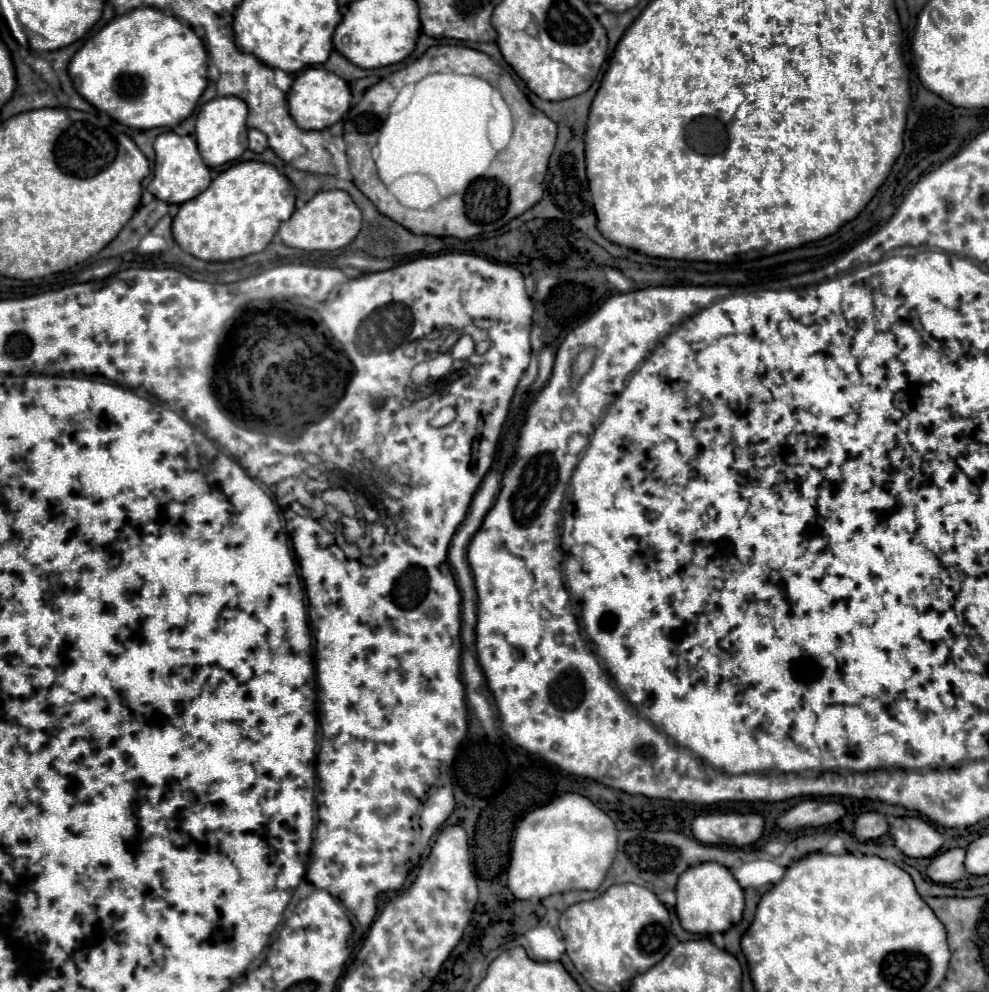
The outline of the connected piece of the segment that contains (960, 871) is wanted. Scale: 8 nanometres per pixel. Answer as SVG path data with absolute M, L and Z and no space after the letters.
M948 849L938 853L926 869L926 875L934 883L954 883L964 875L964 849Z

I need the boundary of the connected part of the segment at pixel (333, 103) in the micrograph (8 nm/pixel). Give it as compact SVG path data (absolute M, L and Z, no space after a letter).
M306 69L296 79L288 91L288 109L296 125L304 131L322 131L338 123L350 107L350 87L348 83L332 71L326 69Z

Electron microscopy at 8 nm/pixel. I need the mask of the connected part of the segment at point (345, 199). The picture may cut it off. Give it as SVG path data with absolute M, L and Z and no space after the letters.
M318 191L304 207L296 209L284 225L280 225L280 239L294 249L302 251L334 251L346 247L362 227L362 211L356 207L346 191Z

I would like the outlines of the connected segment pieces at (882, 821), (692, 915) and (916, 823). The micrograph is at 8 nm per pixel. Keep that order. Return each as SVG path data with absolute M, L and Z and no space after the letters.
M862 813L854 821L854 835L860 841L872 841L888 833L888 819L880 813Z
M702 863L684 871L678 877L676 897L678 897L676 913L680 917L682 927L690 933L700 933L700 935L724 933L742 919L744 891L732 877L732 873L720 863Z
M898 817L890 821L890 837L906 857L914 859L932 857L944 843L936 827L920 817Z

